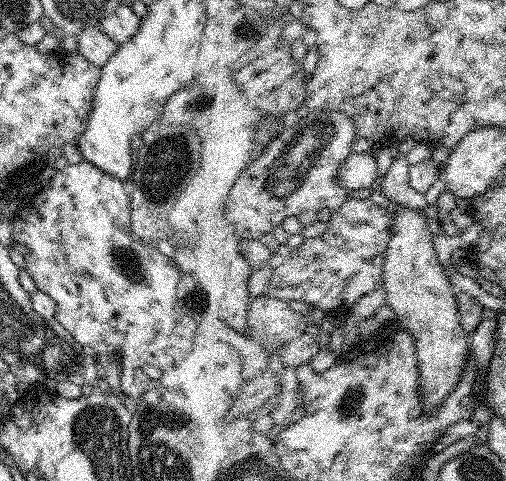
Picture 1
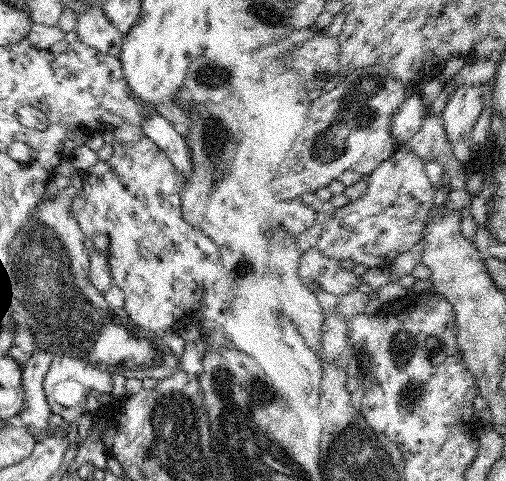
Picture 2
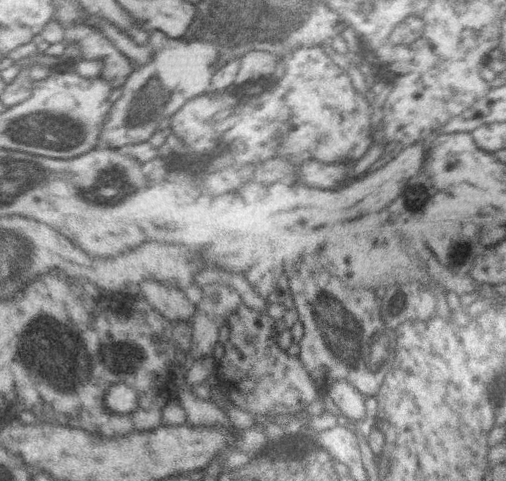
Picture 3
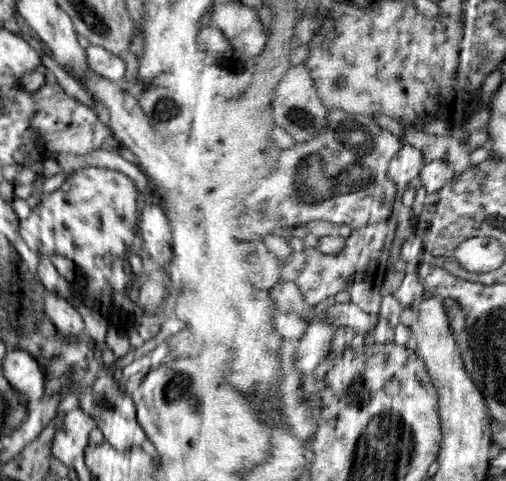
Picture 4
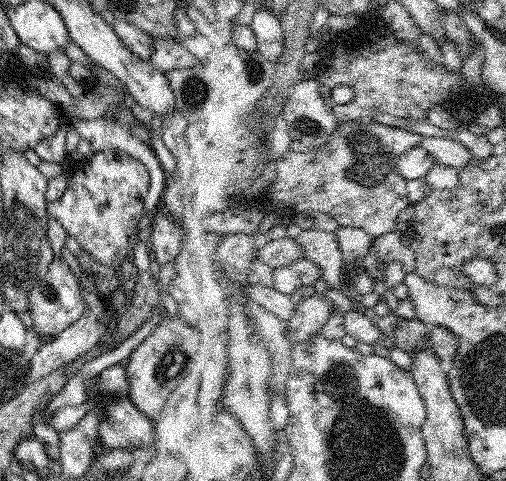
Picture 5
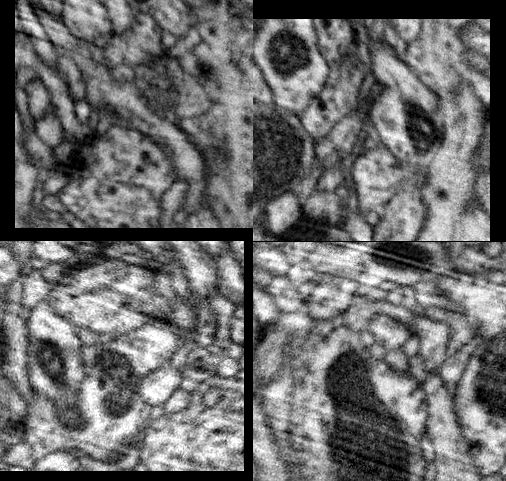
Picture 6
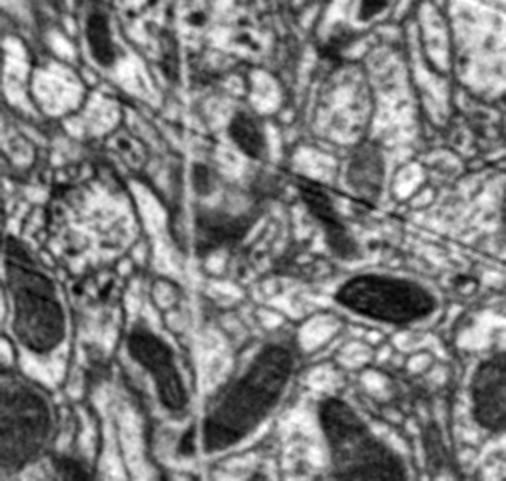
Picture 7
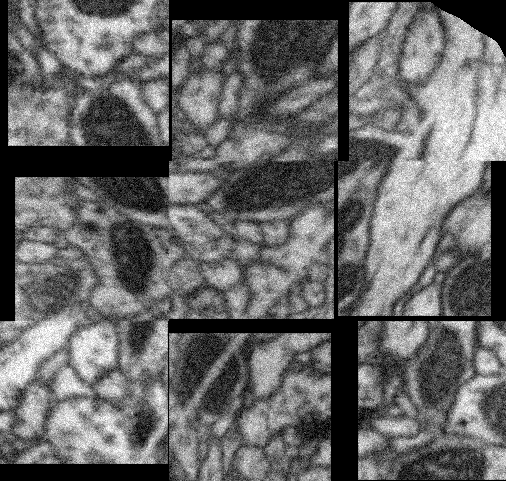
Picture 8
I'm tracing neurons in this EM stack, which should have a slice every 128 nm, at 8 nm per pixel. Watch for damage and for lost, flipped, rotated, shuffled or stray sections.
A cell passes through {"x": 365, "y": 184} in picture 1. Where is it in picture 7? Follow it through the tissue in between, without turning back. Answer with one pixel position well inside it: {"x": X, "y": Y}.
{"x": 413, "y": 178}

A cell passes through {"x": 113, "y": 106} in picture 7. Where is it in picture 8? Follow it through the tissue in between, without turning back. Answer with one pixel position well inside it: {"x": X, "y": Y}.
{"x": 253, "y": 462}

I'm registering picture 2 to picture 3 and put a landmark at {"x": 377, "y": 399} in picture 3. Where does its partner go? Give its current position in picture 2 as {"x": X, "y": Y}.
{"x": 421, "y": 70}

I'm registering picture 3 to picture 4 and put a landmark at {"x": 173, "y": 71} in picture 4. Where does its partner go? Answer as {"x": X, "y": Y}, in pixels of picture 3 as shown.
{"x": 462, "y": 200}

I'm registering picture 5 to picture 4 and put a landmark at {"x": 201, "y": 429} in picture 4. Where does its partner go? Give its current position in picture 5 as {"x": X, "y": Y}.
{"x": 200, "y": 423}

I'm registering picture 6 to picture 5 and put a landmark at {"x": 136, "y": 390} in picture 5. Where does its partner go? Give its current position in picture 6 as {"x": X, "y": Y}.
{"x": 395, "y": 169}

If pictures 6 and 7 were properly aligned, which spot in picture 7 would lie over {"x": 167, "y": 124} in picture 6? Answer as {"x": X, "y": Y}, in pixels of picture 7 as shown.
{"x": 131, "y": 182}

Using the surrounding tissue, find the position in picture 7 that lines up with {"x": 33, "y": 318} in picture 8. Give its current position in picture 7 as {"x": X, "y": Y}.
{"x": 374, "y": 111}

